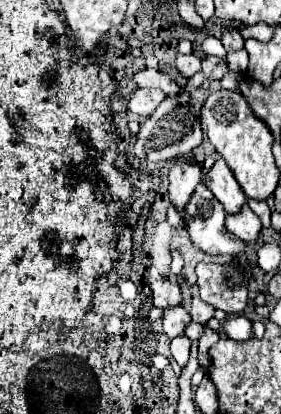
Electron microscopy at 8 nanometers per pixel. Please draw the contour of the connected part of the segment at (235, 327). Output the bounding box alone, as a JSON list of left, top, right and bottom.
[223,317,251,341]

